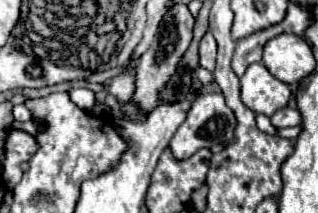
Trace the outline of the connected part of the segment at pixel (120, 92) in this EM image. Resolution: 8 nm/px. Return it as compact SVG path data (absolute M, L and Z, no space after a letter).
M135 66L121 70L121 72L111 80L107 92L109 92L111 96L115 96L119 102L129 102L129 100L131 100L131 94L135 92L135 74L137 74L137 68L135 68Z

